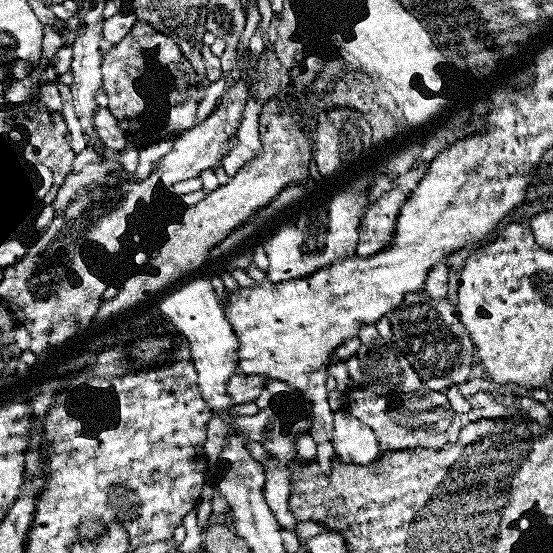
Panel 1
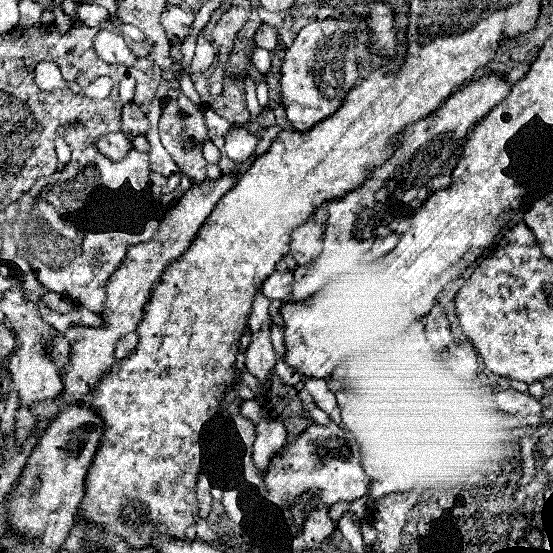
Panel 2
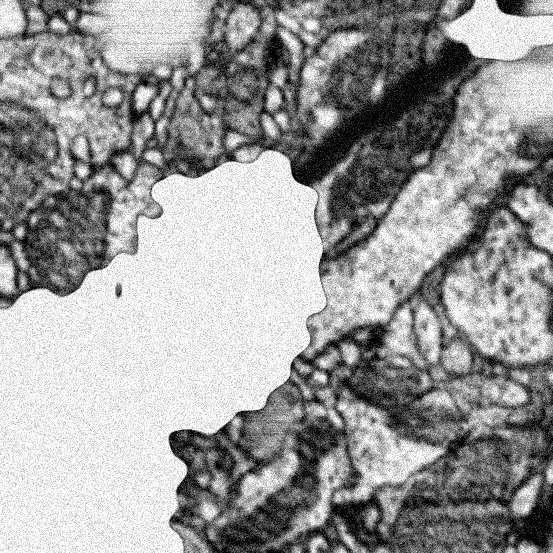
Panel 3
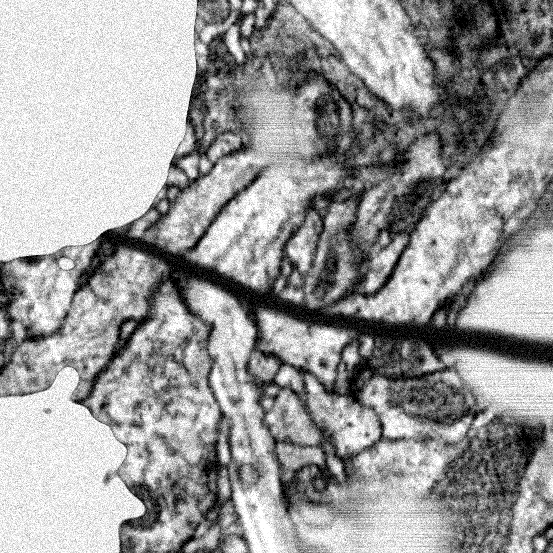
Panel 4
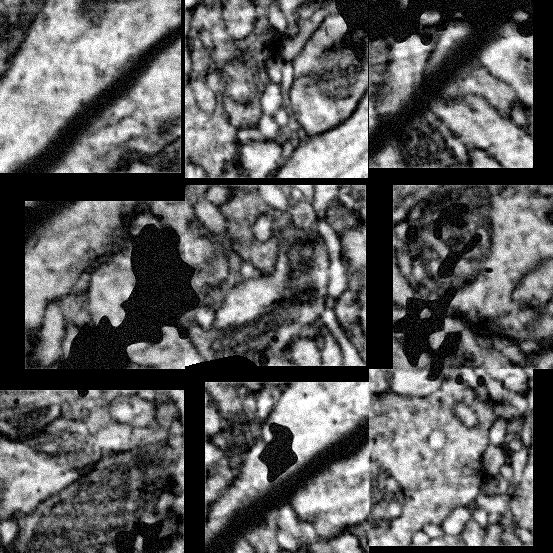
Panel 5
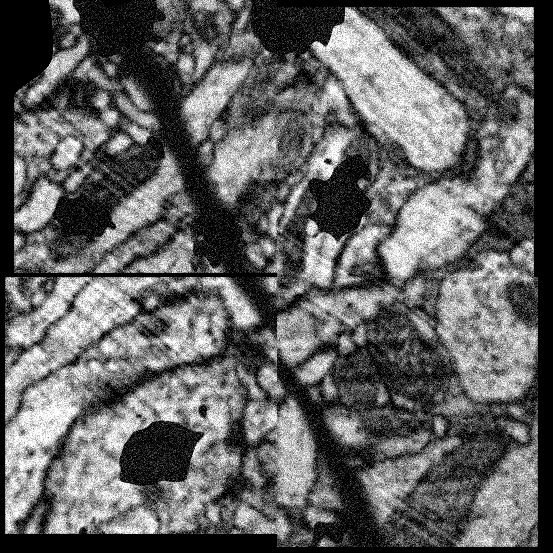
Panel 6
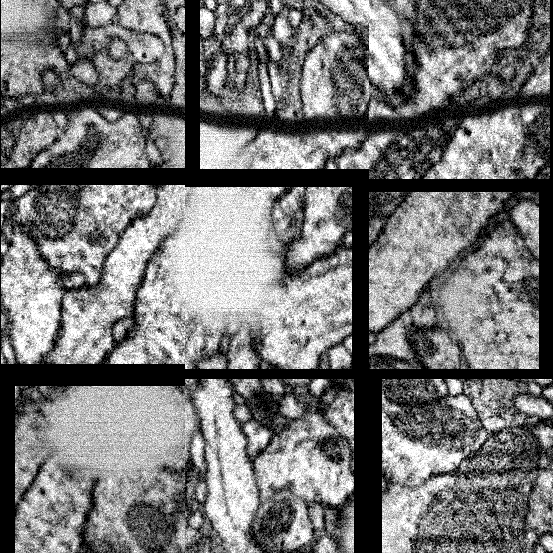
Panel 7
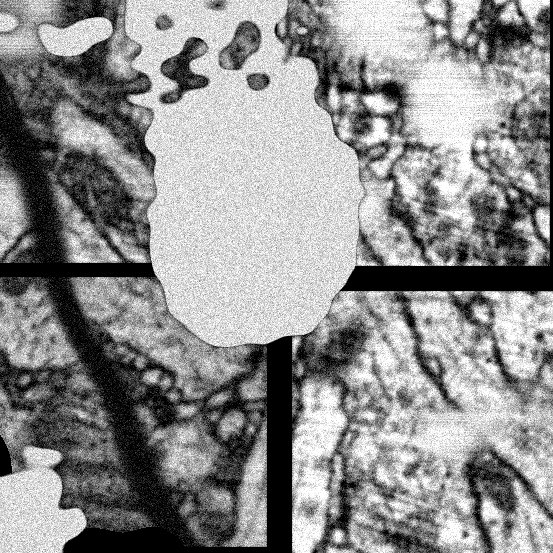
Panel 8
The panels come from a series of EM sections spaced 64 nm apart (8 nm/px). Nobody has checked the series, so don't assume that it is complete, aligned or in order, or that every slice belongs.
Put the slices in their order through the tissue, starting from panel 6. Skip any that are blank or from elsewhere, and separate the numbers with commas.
6, 1, 4, 8, 7, 2, 3, 5

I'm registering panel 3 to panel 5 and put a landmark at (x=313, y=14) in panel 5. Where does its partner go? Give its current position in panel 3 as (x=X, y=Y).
(x=319, y=25)

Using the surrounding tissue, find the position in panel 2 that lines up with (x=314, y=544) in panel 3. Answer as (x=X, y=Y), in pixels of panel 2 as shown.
(x=322, y=552)

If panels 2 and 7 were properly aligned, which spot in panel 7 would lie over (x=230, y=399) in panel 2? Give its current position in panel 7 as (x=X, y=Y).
(x=214, y=402)

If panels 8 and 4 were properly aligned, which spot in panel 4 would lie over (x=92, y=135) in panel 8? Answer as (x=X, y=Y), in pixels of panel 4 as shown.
(x=419, y=149)

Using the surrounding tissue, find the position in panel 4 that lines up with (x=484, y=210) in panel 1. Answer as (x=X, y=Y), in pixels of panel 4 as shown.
(x=487, y=234)

